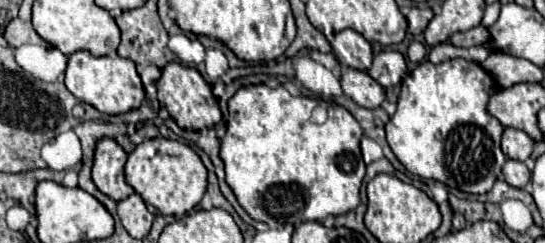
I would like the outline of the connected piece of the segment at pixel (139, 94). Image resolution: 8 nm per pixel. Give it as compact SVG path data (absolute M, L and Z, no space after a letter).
M77 51L69 57L67 73L65 73L67 89L83 103L93 105L105 115L121 115L137 109L145 99L145 89L141 77L135 69L135 63L123 59L119 55L93 57L89 51Z

